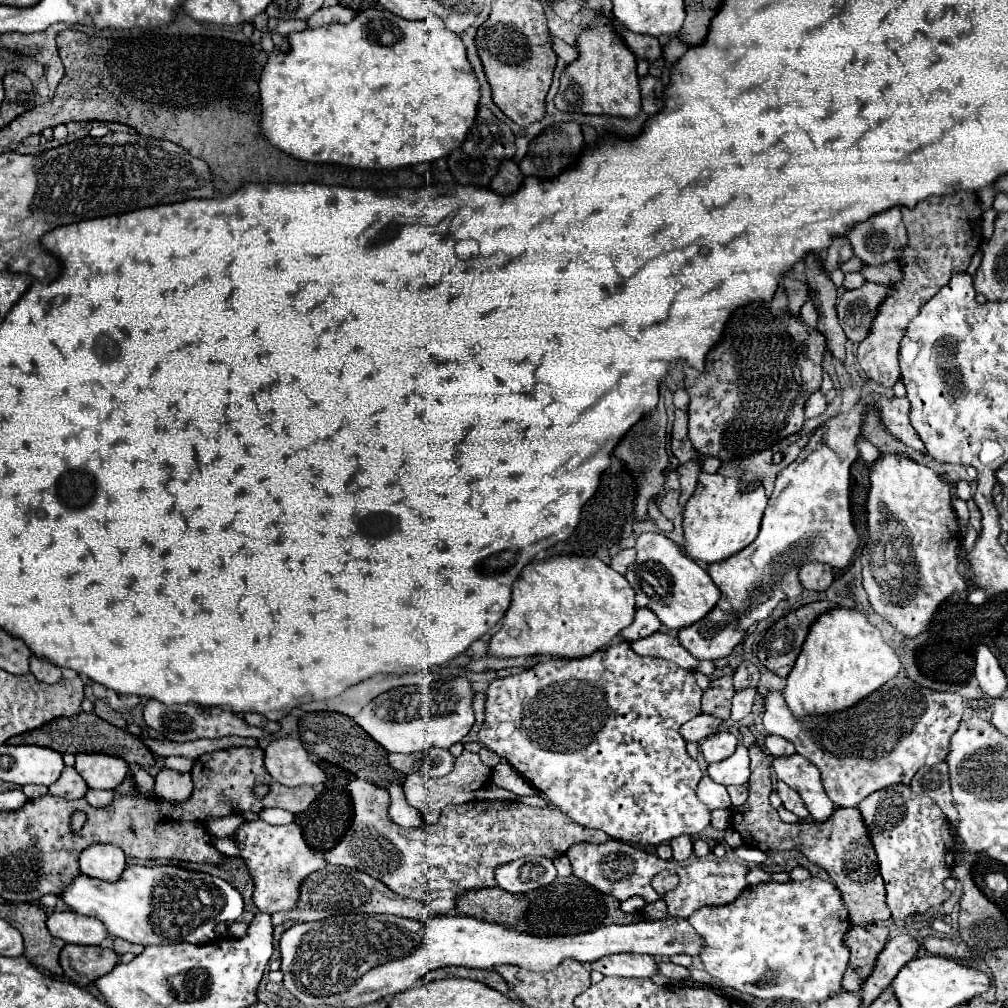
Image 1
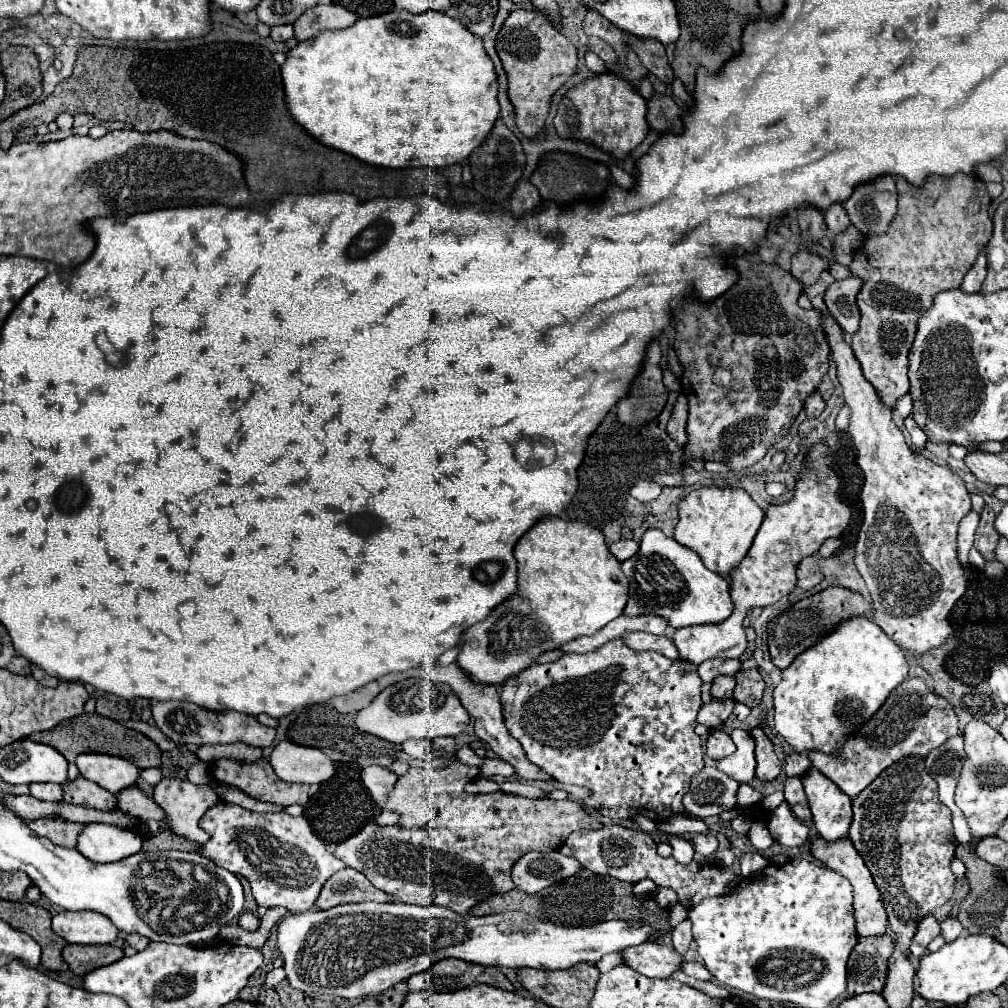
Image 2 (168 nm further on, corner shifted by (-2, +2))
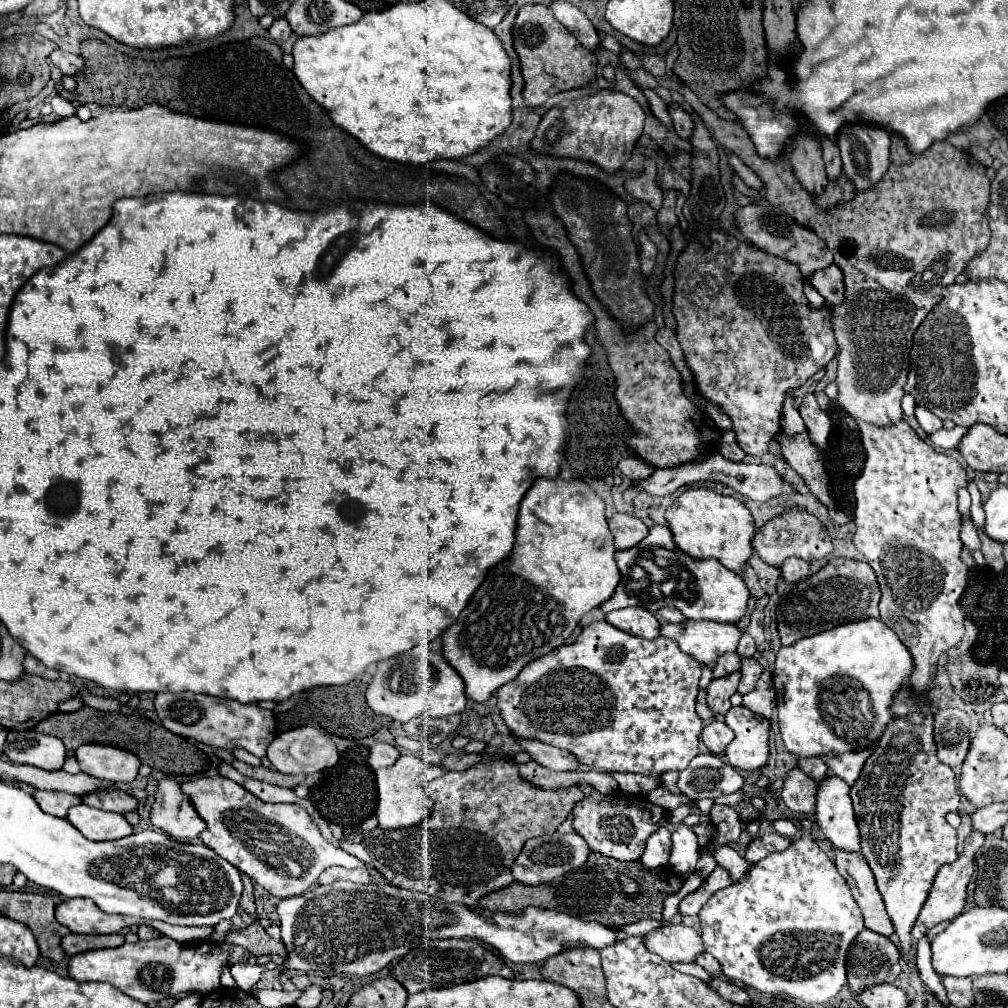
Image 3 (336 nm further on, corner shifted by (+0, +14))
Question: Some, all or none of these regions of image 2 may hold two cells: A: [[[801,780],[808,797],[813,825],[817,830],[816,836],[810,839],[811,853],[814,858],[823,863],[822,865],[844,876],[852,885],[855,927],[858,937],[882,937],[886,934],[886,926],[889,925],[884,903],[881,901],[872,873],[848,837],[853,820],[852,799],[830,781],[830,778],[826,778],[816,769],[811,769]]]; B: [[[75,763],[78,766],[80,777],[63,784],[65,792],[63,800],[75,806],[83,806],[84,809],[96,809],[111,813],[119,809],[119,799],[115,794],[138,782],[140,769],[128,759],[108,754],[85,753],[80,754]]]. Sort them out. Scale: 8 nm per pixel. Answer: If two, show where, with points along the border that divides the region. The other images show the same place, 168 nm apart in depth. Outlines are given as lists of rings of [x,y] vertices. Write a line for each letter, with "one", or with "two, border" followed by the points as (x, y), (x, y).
A: two, border (816, 836), (826, 841), (842, 840), (847, 837)
B: two, border (80, 775), (104, 787), (114, 795)

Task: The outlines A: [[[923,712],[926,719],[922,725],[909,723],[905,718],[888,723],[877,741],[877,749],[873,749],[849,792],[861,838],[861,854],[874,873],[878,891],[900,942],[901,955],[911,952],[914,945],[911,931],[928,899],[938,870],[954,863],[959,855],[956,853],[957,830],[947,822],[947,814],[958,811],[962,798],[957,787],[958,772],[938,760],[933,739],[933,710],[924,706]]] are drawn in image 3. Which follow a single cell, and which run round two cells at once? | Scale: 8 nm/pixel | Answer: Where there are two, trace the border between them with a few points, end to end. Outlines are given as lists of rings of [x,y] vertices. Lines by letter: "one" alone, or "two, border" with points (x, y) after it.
A: one

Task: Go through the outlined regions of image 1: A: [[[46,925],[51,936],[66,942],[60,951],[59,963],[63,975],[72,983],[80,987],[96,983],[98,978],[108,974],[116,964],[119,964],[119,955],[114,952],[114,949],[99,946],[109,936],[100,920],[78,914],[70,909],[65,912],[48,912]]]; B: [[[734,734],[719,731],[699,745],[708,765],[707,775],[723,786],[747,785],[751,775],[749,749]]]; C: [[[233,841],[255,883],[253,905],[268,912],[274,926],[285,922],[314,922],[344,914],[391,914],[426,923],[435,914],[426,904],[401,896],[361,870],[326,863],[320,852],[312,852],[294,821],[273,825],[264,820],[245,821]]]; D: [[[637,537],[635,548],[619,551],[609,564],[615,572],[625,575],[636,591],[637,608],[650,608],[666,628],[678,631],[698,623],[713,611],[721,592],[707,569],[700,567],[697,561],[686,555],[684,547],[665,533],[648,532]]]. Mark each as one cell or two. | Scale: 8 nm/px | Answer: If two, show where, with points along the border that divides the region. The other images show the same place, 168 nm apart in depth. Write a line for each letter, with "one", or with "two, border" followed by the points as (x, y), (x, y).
A: two, border (66, 943), (82, 944), (98, 945)
B: two, border (739, 743), (728, 757), (712, 762), (709, 765)
C: two, border (327, 865), (312, 871), (298, 885), (297, 899), (290, 909), (279, 909), (271, 915)
D: two, border (635, 548), (635, 559), (625, 575)

